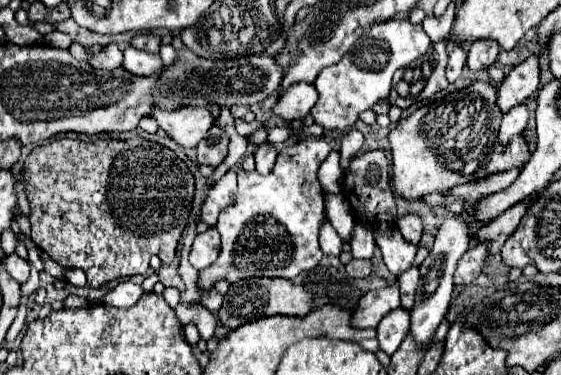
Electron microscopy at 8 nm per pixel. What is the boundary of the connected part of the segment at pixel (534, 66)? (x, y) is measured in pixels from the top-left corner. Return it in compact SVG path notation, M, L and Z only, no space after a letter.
M530 56L526 62L518 64L512 68L512 72L500 82L496 90L496 104L502 114L506 114L512 106L522 104L526 98L530 98L540 80L540 68L538 68L538 58Z

